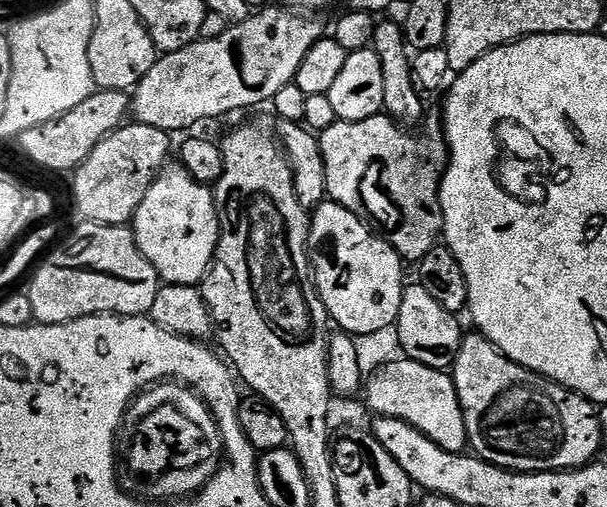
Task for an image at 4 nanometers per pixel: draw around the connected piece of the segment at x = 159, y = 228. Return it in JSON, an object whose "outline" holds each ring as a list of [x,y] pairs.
{"outline":[[[168,164],[159,170],[149,191],[145,191],[145,199],[141,199],[141,207],[137,207],[133,218],[133,232],[141,255],[145,255],[149,263],[153,263],[160,282],[198,286],[207,276],[207,271],[215,260],[215,249],[219,246],[219,213],[215,210],[212,186],[197,183],[182,164]]]}

